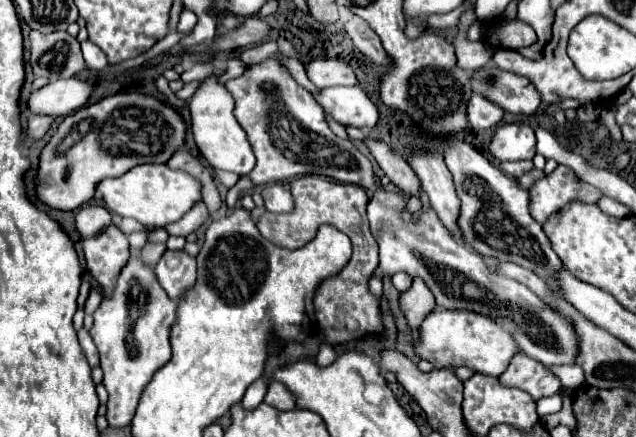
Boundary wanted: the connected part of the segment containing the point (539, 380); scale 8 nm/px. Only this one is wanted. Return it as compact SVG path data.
M520 353L516 355L516 359L512 359L508 371L504 371L504 375L498 377L504 385L510 387L518 387L524 389L526 393L530 393L536 401L548 395L556 395L562 385L560 381L536 359Z

